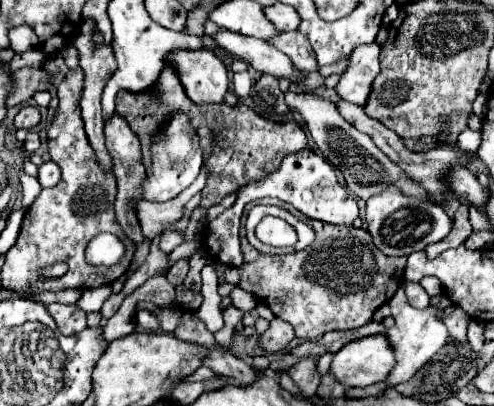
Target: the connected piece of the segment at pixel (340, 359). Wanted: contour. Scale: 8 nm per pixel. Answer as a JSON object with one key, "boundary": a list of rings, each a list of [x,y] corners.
{"boundary":[[[373,335],[337,351],[329,371],[345,387],[367,387],[383,381],[391,369],[393,351],[385,335]]]}

